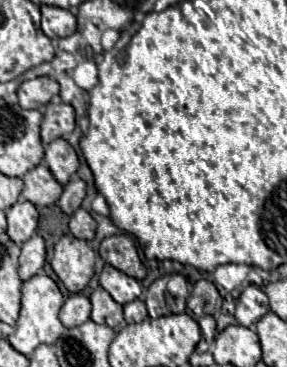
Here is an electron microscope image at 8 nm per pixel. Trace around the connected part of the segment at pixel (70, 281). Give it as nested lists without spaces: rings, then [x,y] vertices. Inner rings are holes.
[[[64,235],[54,247],[50,265],[70,293],[80,293],[94,275],[94,251],[86,241]]]

